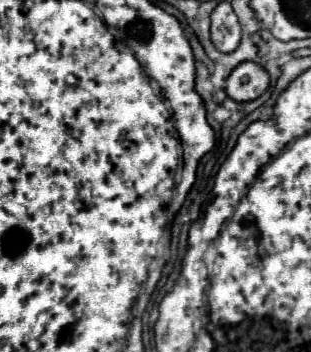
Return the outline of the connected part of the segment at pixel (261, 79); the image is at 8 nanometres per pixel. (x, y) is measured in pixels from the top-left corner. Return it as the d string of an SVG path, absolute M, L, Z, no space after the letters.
M241 62L225 82L225 92L237 102L259 98L269 86L267 70L257 62Z

